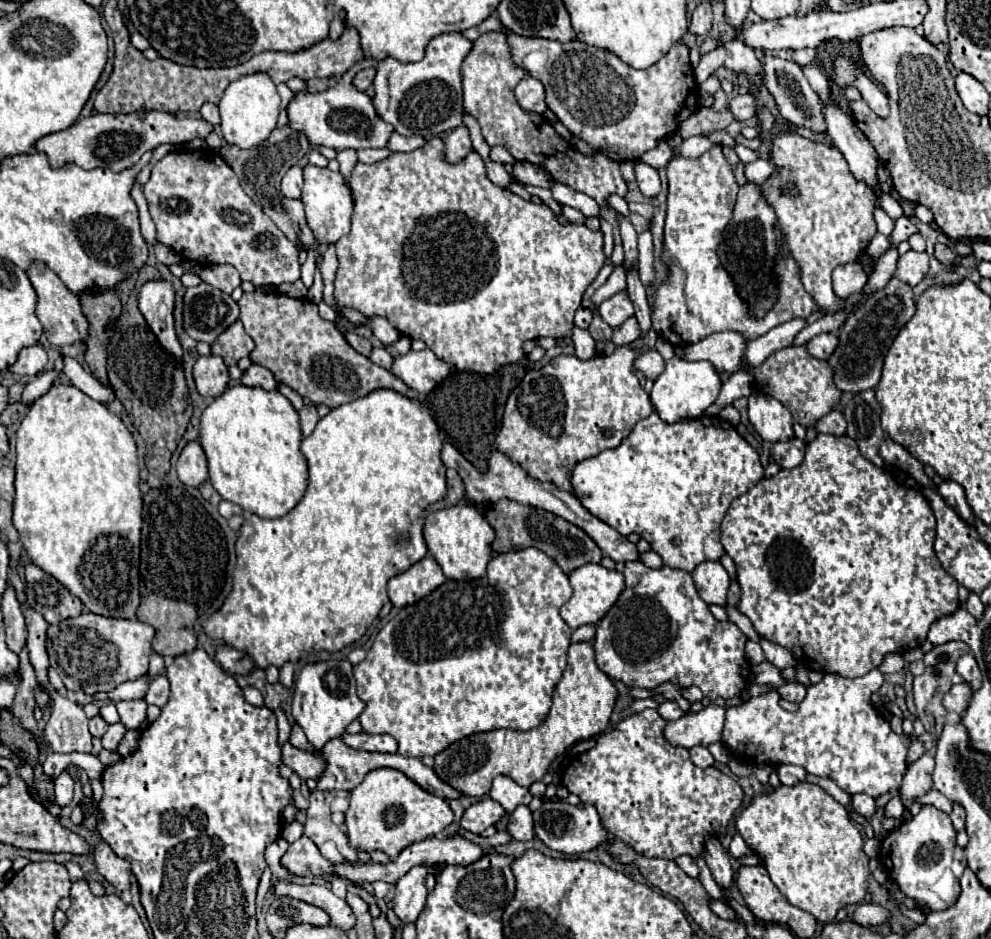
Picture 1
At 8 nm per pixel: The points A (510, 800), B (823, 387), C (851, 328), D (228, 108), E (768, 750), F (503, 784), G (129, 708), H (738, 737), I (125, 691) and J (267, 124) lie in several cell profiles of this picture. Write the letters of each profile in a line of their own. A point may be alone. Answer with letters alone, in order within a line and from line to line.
A F
B
C
D J
E H
G
I

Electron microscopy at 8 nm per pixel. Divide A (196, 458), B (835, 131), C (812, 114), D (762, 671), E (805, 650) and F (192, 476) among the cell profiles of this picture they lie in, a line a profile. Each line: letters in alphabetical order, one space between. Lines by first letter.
A F
B
C
D
E

